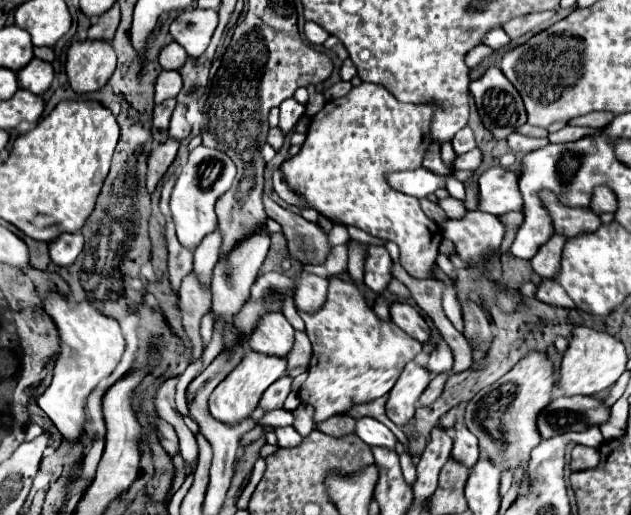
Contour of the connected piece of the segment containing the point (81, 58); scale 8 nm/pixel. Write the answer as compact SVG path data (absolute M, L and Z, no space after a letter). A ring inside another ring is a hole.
M75 42L67 52L67 76L77 94L89 94L107 84L117 64L109 42Z

